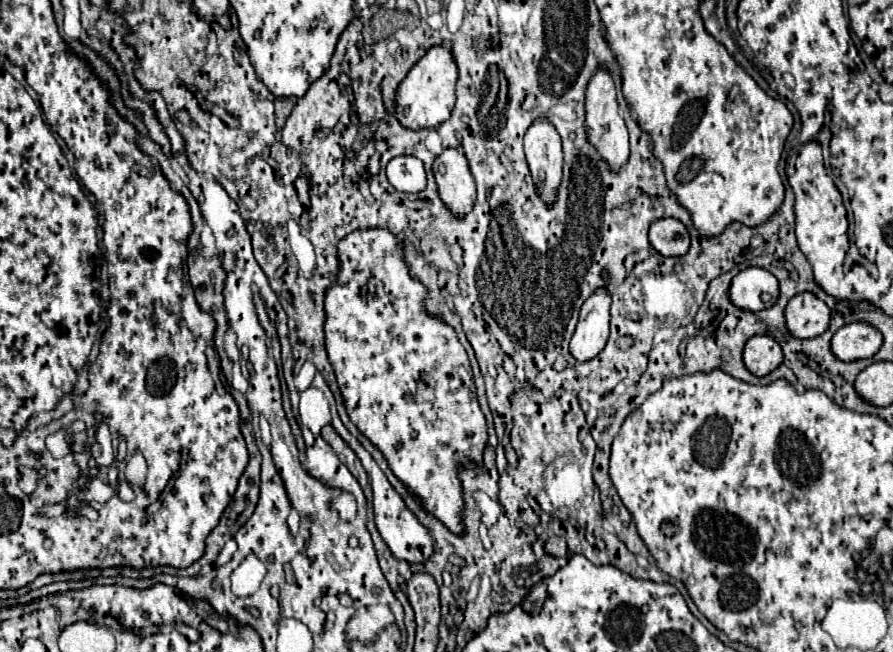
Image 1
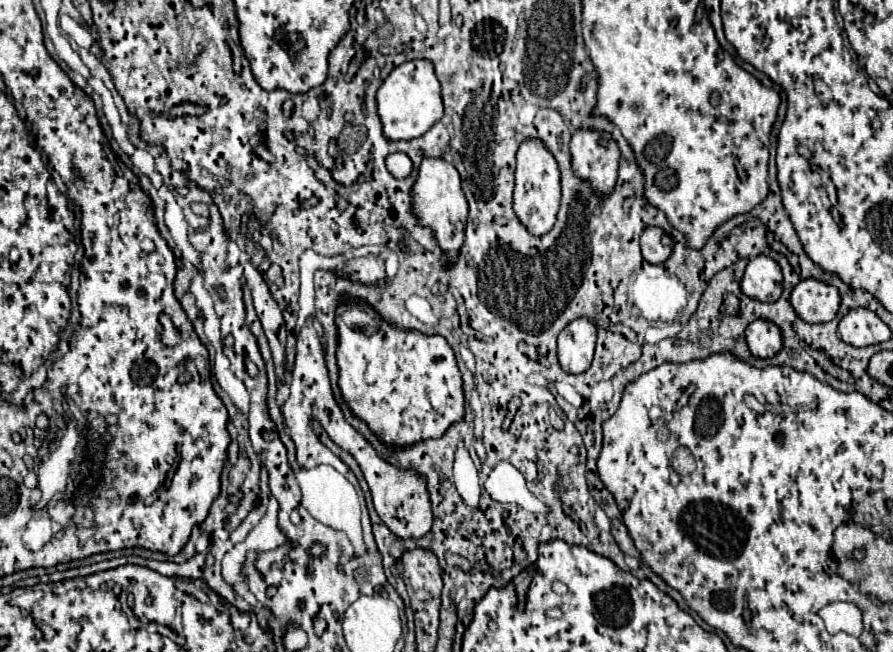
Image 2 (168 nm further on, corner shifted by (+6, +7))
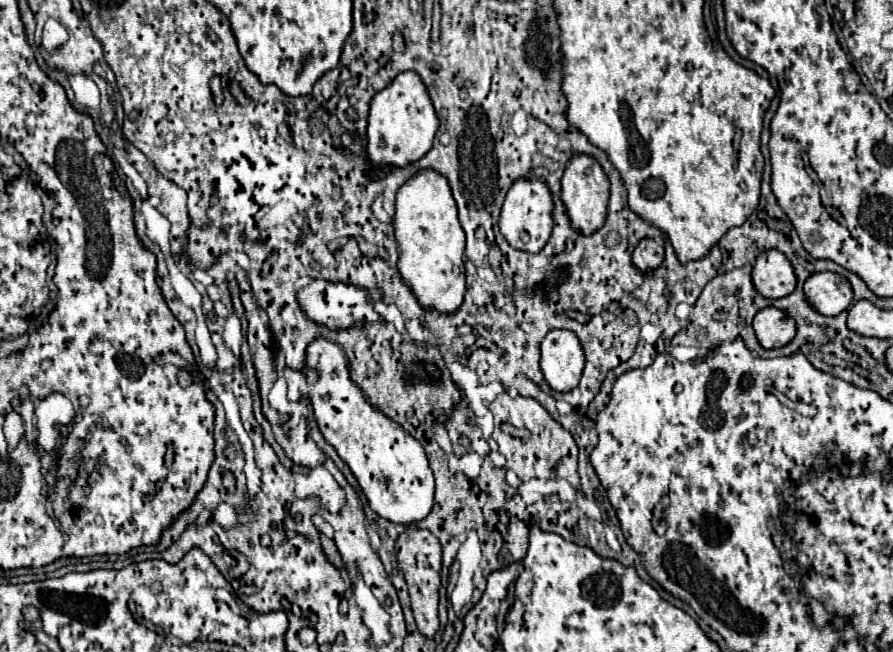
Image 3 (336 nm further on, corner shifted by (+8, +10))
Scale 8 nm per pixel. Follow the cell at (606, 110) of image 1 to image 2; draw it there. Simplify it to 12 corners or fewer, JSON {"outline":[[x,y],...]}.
{"outline":[[576,129],[572,167],[598,195],[618,177],[618,143],[608,131]]}

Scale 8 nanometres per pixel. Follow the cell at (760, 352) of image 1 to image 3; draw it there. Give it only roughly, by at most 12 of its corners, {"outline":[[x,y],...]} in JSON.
{"outline":[[770,306],[756,314],[764,348],[782,348],[796,336],[796,322]]}

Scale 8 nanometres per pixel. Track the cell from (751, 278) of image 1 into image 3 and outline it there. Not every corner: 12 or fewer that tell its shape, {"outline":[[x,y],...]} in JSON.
{"outline":[[780,250],[758,256],[752,280],[766,298],[784,298],[796,274]]}

